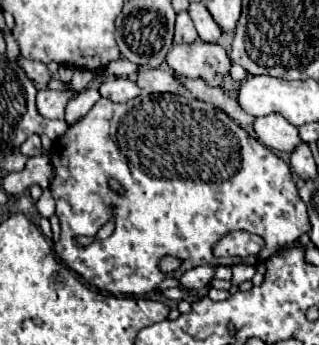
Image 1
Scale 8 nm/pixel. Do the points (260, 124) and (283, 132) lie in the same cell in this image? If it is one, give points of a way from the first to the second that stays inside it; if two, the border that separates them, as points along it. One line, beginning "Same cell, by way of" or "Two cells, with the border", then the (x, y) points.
Same cell, by way of (272, 133)

